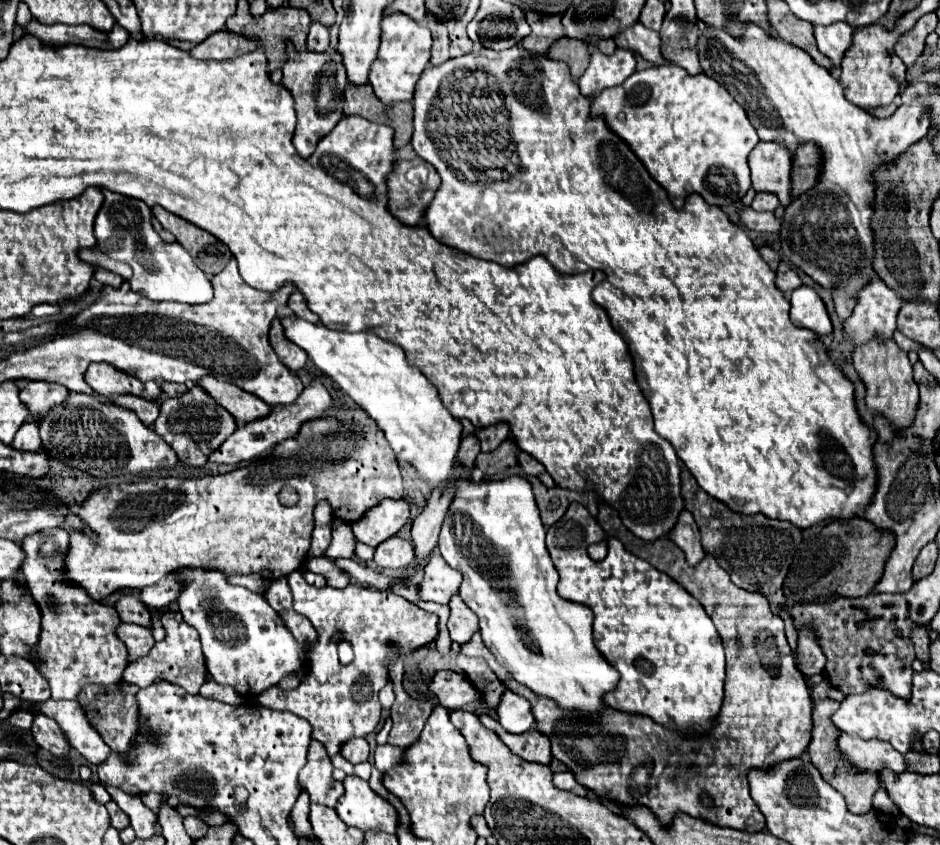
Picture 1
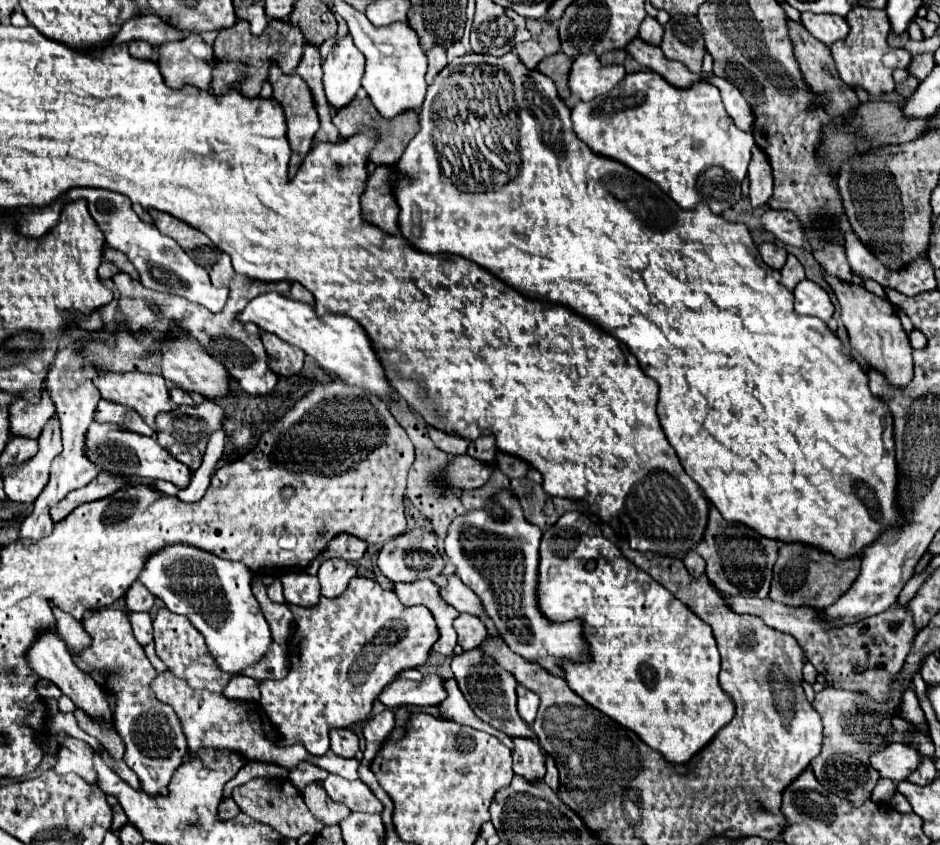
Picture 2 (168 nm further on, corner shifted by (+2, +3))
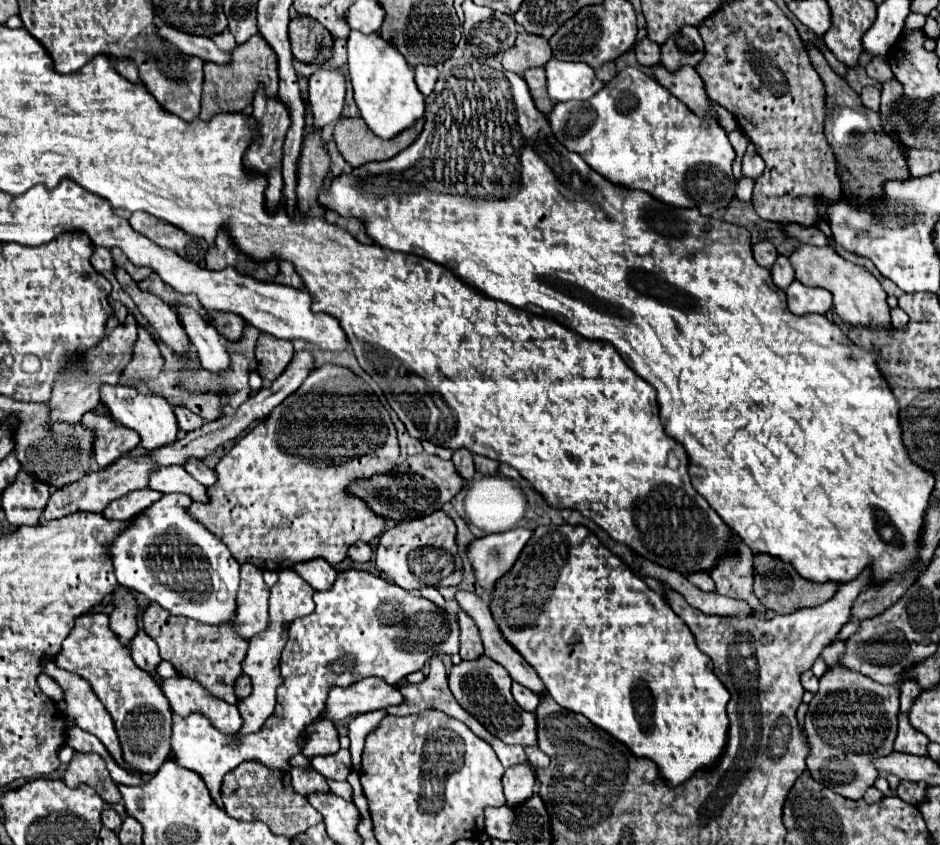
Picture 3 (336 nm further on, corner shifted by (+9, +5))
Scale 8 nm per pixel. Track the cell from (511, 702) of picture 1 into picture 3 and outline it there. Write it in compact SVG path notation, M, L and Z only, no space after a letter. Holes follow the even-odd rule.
M513 683L513 697L519 703L519 707L525 711L535 711L539 705L539 697L519 683Z

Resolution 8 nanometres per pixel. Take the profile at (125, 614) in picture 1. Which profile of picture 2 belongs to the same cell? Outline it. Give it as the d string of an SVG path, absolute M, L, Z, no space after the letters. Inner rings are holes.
M126 611L130 625L134 629L134 637L146 645L152 641L152 617L150 613L136 613L136 611Z

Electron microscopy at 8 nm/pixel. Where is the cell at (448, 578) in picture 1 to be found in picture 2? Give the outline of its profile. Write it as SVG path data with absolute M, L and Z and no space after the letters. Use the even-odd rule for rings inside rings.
M450 575L446 579L446 585L440 587L440 597L452 605L456 611L460 613L472 613L472 615L478 615L484 625L488 627L488 633L490 635L498 635L494 633L494 625L490 625L490 619L482 613L482 607L478 605L478 597L474 595L474 591L470 587L466 587L458 575Z

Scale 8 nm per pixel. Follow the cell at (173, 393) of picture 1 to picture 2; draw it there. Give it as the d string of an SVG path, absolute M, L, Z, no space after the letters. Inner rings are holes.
M172 387L172 389L170 389L170 399L172 399L176 405L182 405L182 403L194 405L194 397L192 397L190 393L186 393L184 389L178 389L178 387Z

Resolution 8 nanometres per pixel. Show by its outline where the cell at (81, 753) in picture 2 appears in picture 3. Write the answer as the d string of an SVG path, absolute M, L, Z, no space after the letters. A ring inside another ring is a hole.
M75 753L71 759L67 771L65 771L65 783L67 787L79 787L81 783L87 783L93 787L101 799L109 805L121 803L121 793L117 783L111 779L109 769L97 753Z

